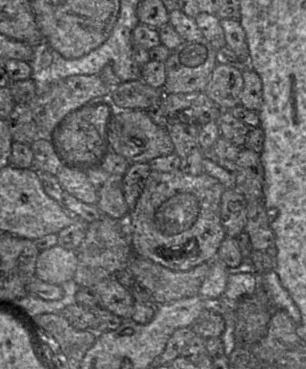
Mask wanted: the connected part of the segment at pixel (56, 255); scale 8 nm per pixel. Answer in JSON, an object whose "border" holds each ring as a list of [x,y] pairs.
{"border":[[[56,245],[40,251],[35,275],[44,282],[62,285],[64,282],[74,279],[76,266],[75,250]]]}

